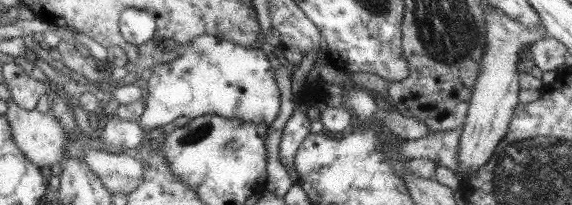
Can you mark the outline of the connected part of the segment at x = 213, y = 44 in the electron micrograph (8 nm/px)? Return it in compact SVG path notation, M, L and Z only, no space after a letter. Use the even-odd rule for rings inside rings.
M202 34L178 47L178 58L152 67L144 113L137 120L144 129L164 127L178 117L220 115L258 125L270 125L281 106L276 72L267 53L218 36Z

